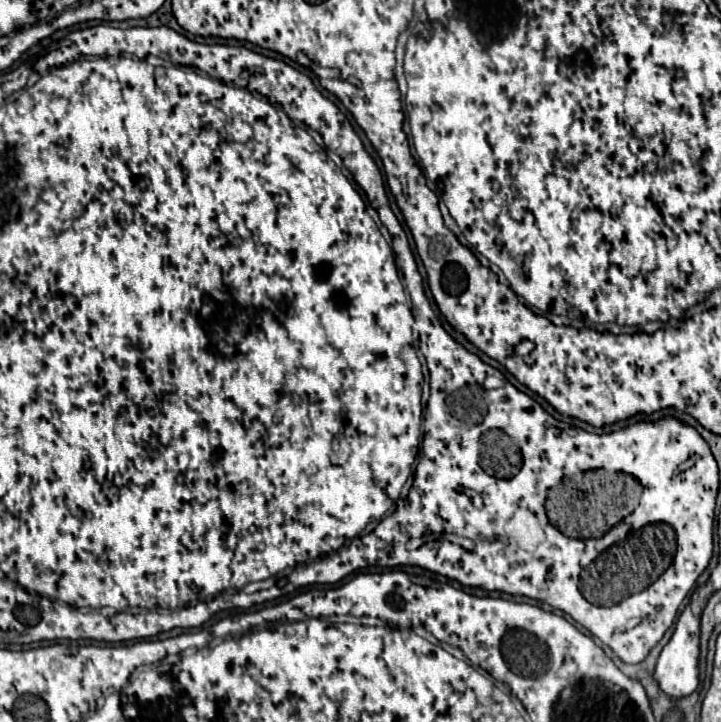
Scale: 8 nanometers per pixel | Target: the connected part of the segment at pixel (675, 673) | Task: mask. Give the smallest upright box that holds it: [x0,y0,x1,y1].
[654,594,704,698]

